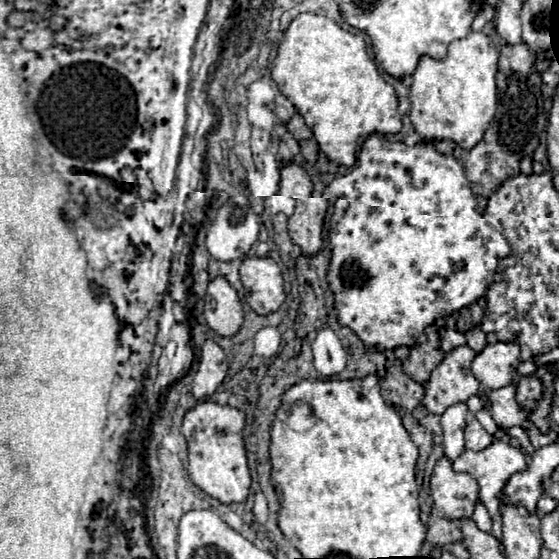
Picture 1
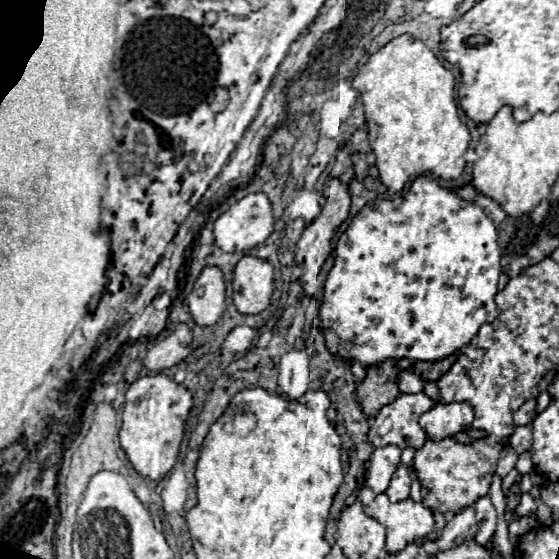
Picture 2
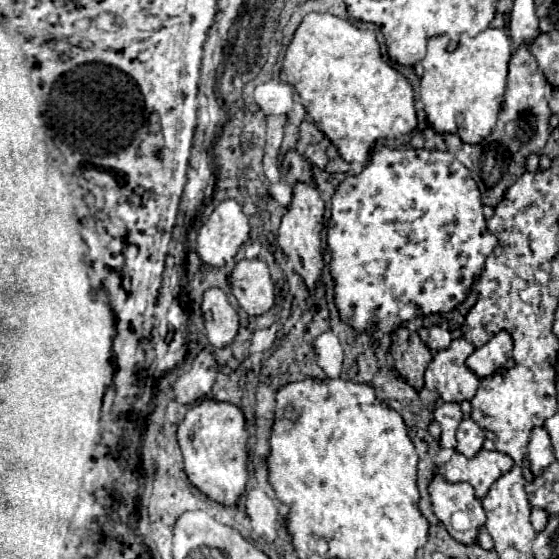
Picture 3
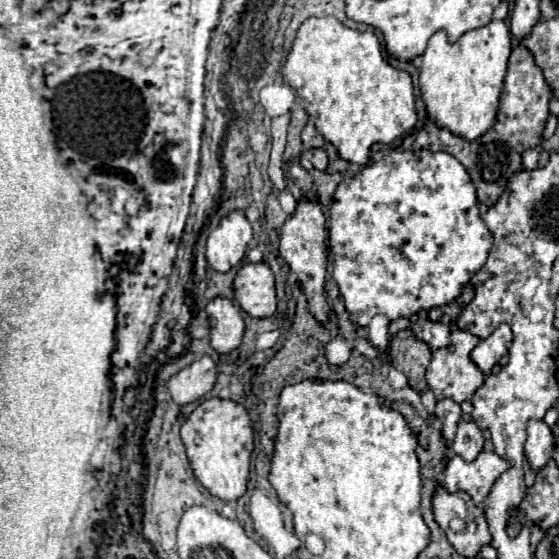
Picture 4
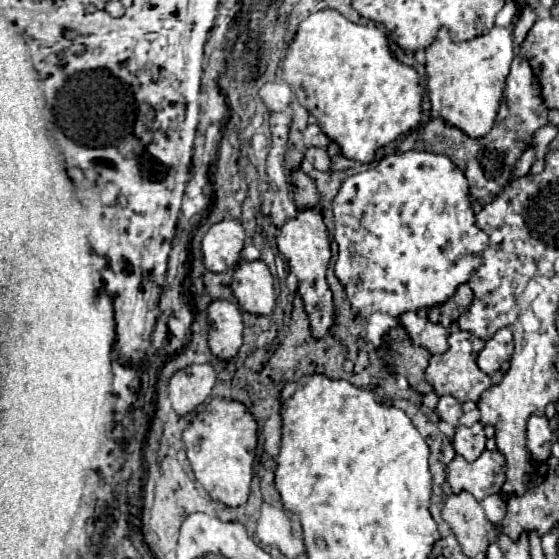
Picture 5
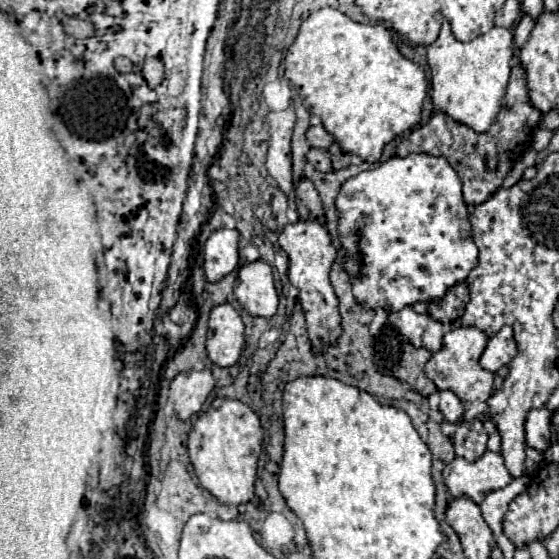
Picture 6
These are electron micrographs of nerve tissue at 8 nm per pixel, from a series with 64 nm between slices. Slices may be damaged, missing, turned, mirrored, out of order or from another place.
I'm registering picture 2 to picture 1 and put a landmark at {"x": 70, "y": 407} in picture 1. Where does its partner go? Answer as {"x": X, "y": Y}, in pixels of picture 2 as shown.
{"x": 30, "y": 330}

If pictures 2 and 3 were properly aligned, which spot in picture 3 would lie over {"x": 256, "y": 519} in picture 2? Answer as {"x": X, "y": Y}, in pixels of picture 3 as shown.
{"x": 341, "y": 502}

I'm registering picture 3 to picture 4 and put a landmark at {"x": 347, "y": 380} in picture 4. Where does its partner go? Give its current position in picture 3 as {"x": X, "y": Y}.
{"x": 345, "y": 377}

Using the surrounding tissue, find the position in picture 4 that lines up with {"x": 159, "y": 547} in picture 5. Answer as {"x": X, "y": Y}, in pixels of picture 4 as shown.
{"x": 161, "y": 542}

